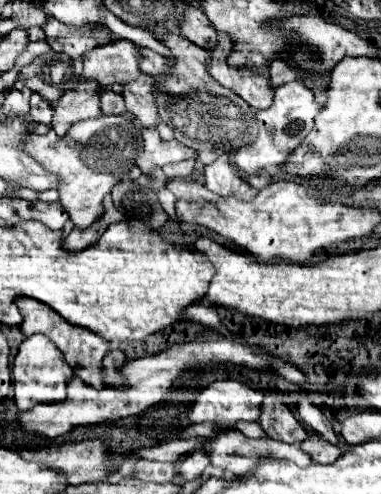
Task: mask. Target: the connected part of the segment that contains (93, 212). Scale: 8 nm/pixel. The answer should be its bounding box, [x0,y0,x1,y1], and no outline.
[23,129,117,229]

